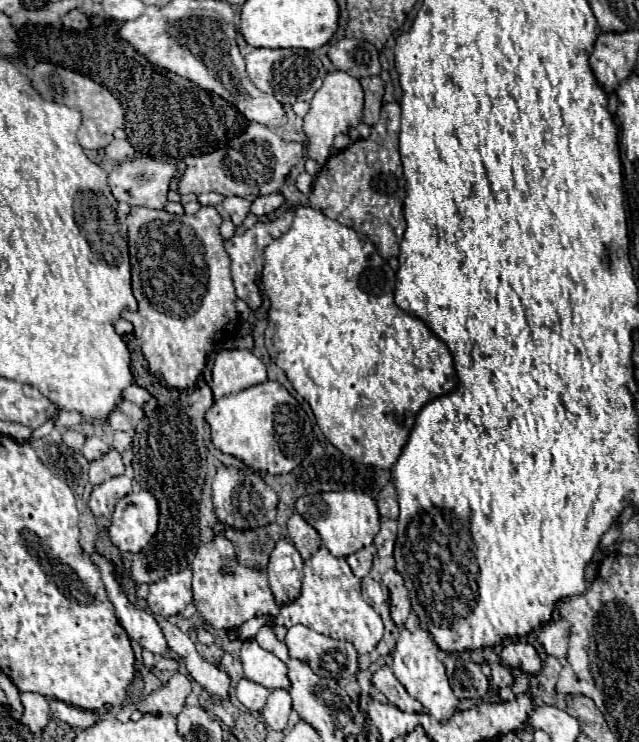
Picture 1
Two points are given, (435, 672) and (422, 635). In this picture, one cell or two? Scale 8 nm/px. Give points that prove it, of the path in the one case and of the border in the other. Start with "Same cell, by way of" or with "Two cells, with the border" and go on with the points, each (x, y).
Same cell, by way of (432, 660)

